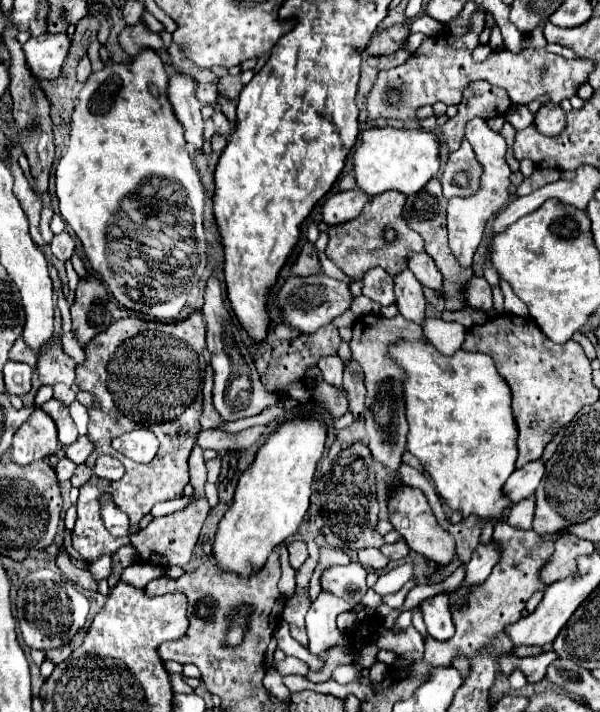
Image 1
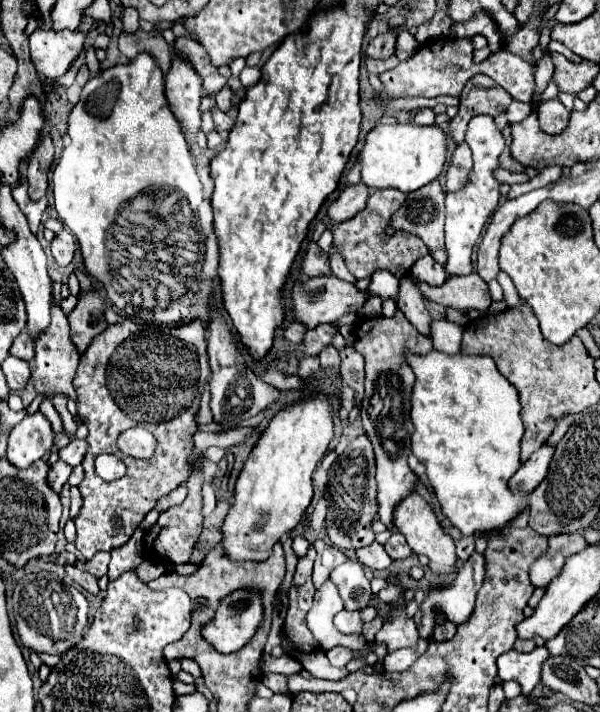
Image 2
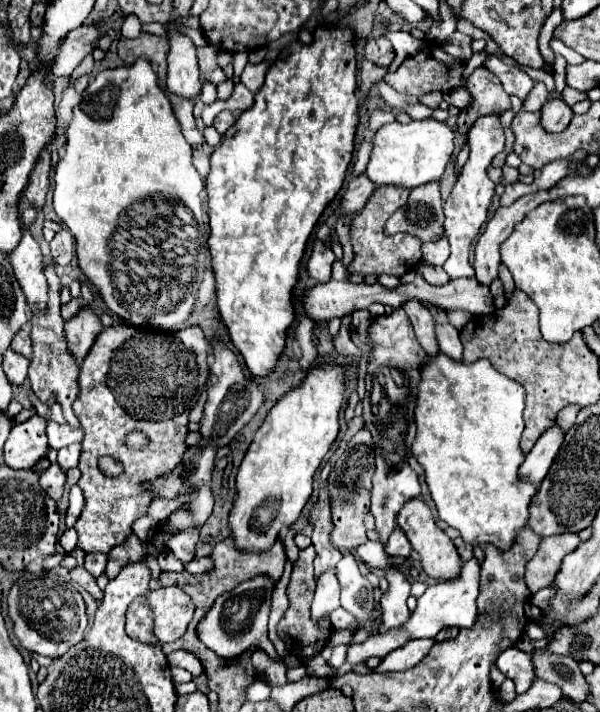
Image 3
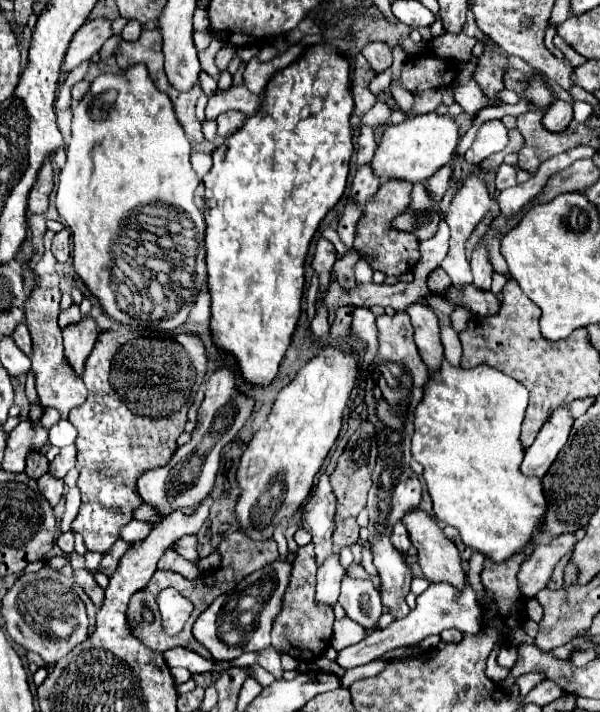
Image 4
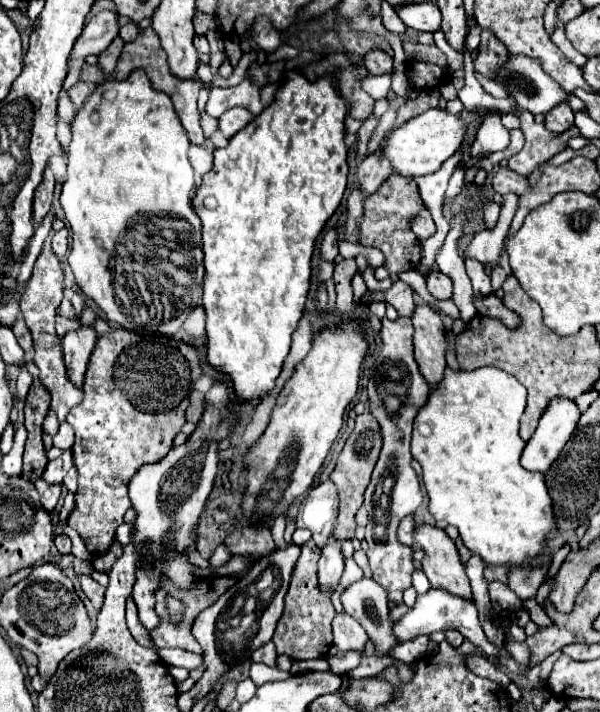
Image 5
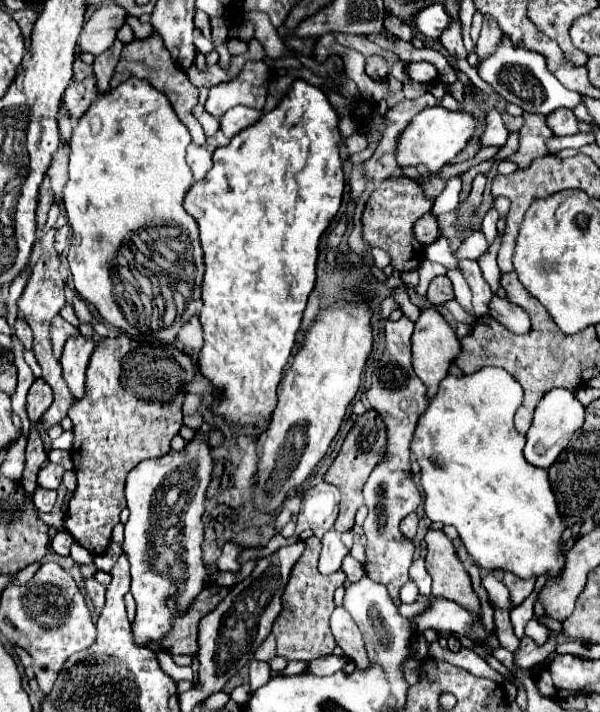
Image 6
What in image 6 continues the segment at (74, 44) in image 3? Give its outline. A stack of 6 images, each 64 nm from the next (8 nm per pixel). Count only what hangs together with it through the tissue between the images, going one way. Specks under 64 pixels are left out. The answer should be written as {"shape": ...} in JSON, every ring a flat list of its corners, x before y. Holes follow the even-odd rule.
{"shape":[[102,4,82,28,78,40,78,52,90,52,98,56,104,50,108,50,116,40,116,32,124,24,124,18,126,12,120,6]]}

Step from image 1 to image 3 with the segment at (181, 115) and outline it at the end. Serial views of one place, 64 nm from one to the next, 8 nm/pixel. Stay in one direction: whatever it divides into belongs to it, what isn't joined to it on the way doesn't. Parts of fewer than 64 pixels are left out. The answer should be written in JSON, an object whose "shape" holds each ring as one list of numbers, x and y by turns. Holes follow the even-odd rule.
{"shape":[[170,24,168,30,170,30,170,50,168,50,166,86,176,96,184,96,186,100,196,100,202,90,196,46,188,36,178,34,176,26]]}

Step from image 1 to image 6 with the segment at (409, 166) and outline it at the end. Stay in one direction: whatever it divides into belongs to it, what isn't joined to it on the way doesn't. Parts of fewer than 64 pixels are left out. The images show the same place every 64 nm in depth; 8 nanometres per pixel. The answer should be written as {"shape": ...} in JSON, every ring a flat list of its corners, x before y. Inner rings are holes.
{"shape":[[440,104,434,108,424,108,416,118,412,118,412,122,402,130,402,134,396,140,398,168,416,168,424,164,432,174,436,174,442,166,452,162,452,158,466,146,466,142,474,134,474,126,474,118,462,110,450,112]]}

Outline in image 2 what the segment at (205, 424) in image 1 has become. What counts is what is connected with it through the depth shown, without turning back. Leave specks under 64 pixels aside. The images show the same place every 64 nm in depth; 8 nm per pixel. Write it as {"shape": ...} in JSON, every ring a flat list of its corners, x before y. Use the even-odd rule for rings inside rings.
{"shape":[[202,392,202,404,200,404,200,412,196,416,198,424,210,424,212,422,212,412,210,412,210,394]]}

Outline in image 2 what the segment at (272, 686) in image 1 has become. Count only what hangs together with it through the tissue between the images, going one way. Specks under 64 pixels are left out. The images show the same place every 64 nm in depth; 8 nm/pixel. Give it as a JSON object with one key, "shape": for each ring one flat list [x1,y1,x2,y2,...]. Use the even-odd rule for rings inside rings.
{"shape":[[264,674,264,676,262,676,262,684,268,686,268,688,270,688,272,692,276,692,276,694,288,692,286,676,282,676,282,674]]}

